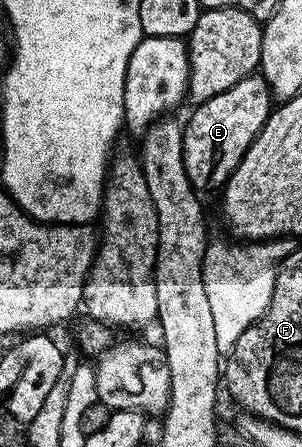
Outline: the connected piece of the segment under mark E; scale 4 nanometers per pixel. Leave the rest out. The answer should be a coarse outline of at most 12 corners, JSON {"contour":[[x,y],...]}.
{"contour":[[259,73],[199,103],[184,128],[197,191],[219,191],[274,109]]}

